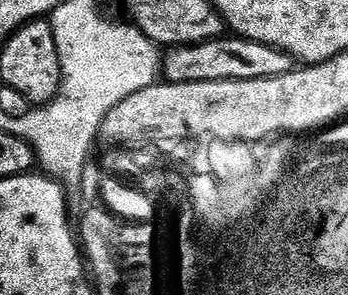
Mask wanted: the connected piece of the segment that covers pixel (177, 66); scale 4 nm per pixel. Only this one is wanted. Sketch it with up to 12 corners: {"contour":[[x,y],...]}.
{"contour":[[223,34],[161,57],[168,84],[248,82],[293,72],[294,57]]}

